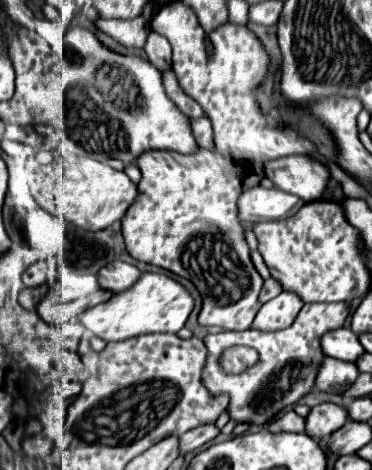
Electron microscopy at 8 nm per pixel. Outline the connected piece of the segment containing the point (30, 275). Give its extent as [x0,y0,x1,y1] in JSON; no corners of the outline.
[24,263,46,287]

